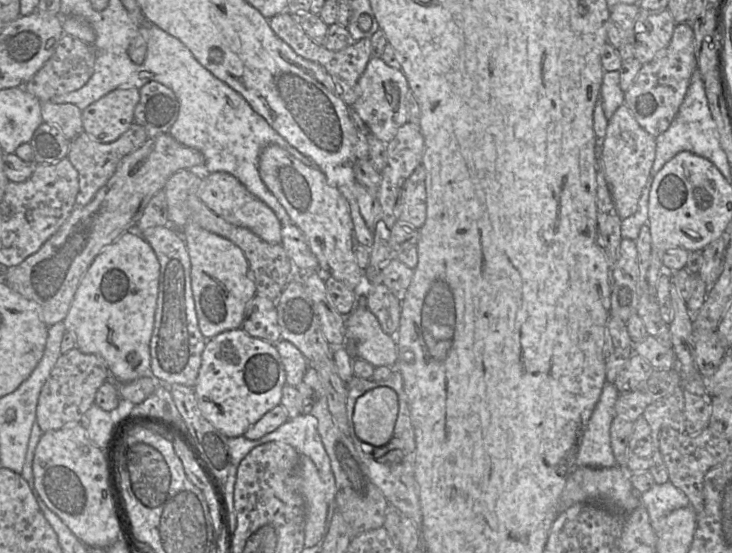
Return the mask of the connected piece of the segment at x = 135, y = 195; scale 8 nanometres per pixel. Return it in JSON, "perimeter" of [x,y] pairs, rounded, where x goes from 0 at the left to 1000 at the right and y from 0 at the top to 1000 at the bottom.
{"perimeter":[[[232,241],[202,248],[193,266],[165,289],[156,315],[120,369],[104,373],[98,380],[78,420],[49,458],[29,477],[7,486],[4,506],[25,532],[51,550],[66,591],[86,582],[104,524],[131,463],[168,421],[180,414],[179,421],[190,421],[187,403],[198,374],[216,345],[223,344],[228,325],[239,311],[249,306],[277,307],[279,298],[280,286],[272,271],[247,260]]]}

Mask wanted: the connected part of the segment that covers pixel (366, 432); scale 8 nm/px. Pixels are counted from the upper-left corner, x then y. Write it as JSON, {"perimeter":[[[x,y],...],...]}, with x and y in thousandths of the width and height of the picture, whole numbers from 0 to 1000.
{"perimeter":[[[514,700],[488,720],[477,772],[492,797],[523,808],[536,792],[544,743],[542,712],[536,703]]]}

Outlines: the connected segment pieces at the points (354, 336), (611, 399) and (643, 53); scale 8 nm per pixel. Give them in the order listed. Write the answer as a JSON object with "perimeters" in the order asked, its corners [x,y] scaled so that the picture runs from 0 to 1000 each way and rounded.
{"perimeters":[[[[486,553],[470,580],[473,611],[486,620],[489,649],[510,664],[540,660],[544,647],[540,608],[525,602],[515,575],[499,553]]],[[[827,693],[813,740],[792,790],[784,848],[843,843],[835,808],[833,774],[840,752],[839,734],[846,714],[840,694]]],[[[874,14],[867,43],[866,105],[877,118],[891,110],[902,90],[914,81],[923,45],[921,33],[911,16],[903,22],[889,22]]]]}

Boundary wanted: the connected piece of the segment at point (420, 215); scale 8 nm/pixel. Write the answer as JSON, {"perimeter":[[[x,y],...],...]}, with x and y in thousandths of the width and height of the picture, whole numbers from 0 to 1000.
{"perimeter":[[[574,298],[555,325],[542,401],[572,416],[582,396],[581,306]]]}

